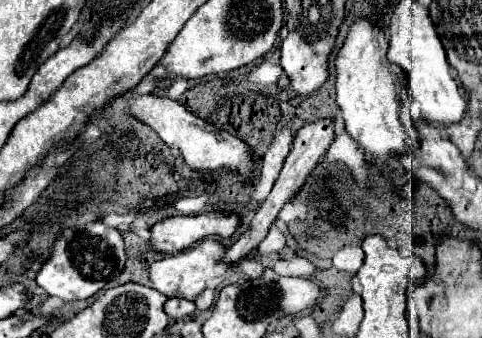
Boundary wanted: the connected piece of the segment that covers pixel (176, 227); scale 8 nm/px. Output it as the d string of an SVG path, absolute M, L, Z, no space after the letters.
M209 212L199 216L173 216L157 222L151 228L151 246L153 250L175 254L185 248L191 248L195 242L201 242L207 236L227 238L235 232L239 224L237 214Z

